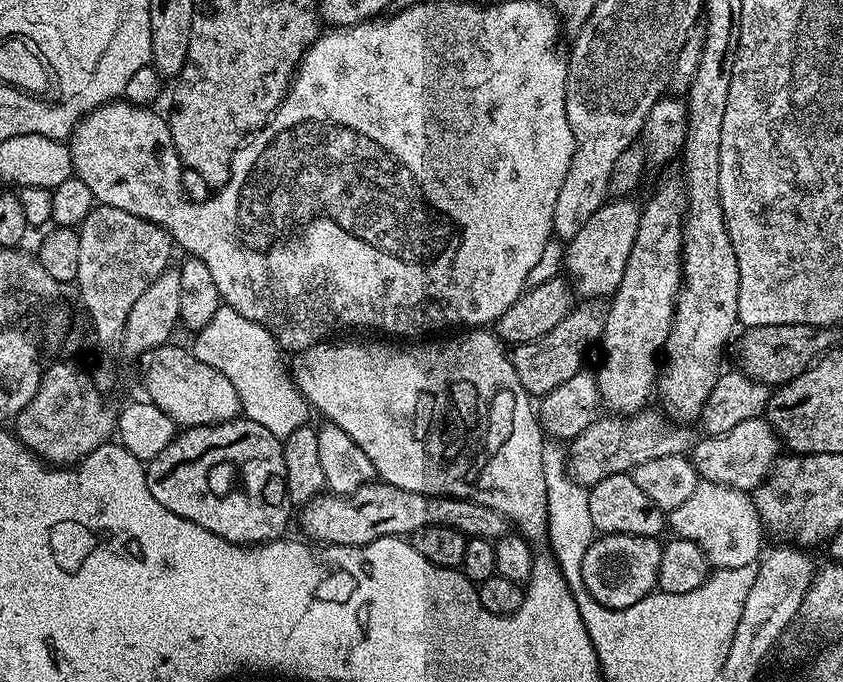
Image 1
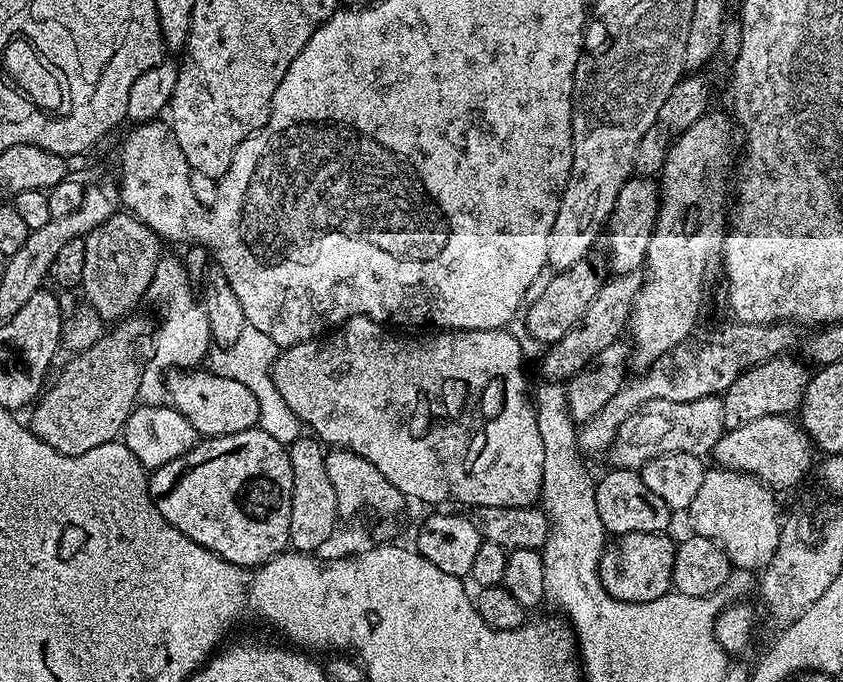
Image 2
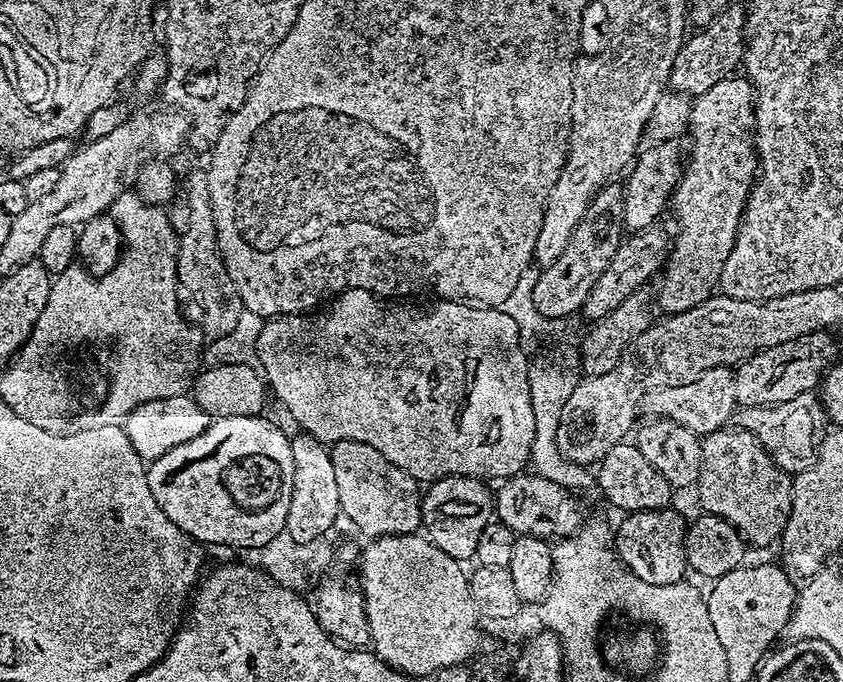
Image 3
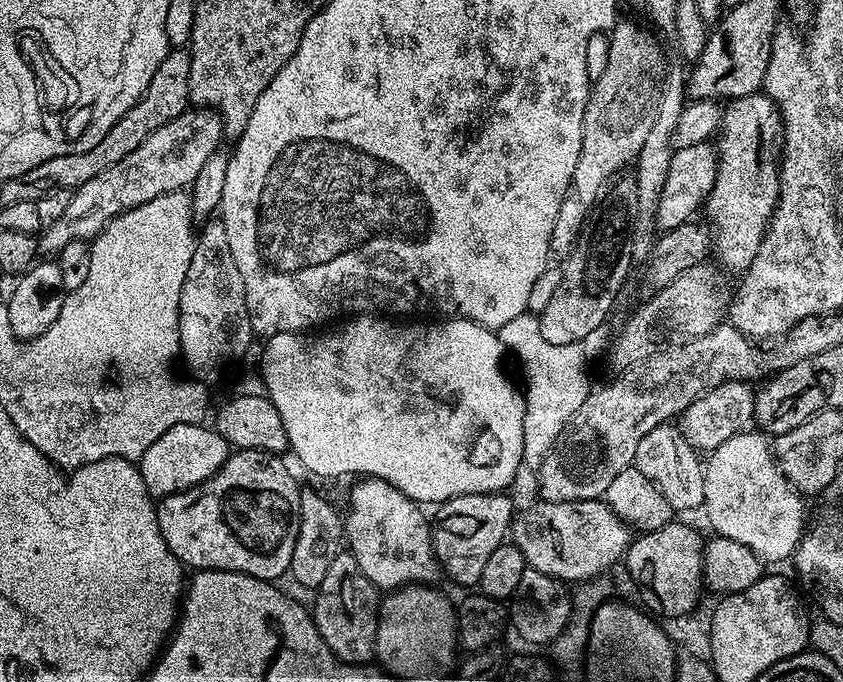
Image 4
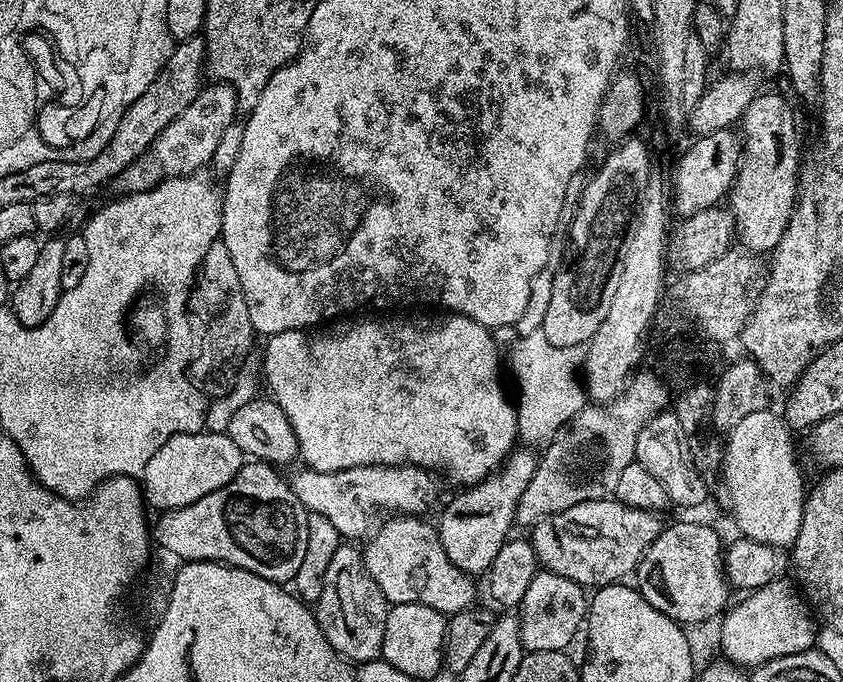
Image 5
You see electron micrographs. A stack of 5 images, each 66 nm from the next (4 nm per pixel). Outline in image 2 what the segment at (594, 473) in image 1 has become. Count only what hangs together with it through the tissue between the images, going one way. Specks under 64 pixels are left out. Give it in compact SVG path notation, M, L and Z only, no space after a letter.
M720 396L698 398L688 404L651 400L628 415L624 425L614 434L606 459L612 468L638 470L643 464L662 454L685 452L704 458L711 453L724 431L724 402Z

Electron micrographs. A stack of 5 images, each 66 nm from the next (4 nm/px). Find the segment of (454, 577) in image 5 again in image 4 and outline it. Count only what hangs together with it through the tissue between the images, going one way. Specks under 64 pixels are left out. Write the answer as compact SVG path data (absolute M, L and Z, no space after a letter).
M369 476L360 478L355 481L356 484L348 492L348 512L344 516L344 534L346 537L347 551L351 552L353 558L358 562L358 566L362 566L362 574L366 574L366 578L370 578L370 582L378 590L395 590L403 588L409 584L419 584L421 586L432 586L437 582L436 579L441 579L442 569L440 563L436 561L434 554L434 546L432 545L432 530L430 527L429 517L424 517L425 509L417 504L415 500L411 500L406 492L398 490L390 482L379 480L377 476Z

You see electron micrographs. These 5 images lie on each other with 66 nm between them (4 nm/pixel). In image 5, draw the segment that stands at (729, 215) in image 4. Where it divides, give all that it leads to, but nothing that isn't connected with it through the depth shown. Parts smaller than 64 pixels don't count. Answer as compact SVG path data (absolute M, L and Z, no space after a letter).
M761 91L750 106L746 106L738 121L738 132L742 137L740 168L736 171L736 181L726 197L726 204L736 218L736 236L743 251L753 254L770 254L778 246L798 199L798 181L802 167L800 160L800 136L796 133L796 116L784 96L776 92Z

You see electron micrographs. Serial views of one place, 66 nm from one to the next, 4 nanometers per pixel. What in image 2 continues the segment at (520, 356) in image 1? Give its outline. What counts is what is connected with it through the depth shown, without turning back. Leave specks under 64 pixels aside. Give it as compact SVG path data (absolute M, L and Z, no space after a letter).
M627 272L621 276L613 275L612 281L601 283L598 294L586 306L586 314L579 324L558 342L543 349L544 357L540 360L540 372L548 382L567 382L580 371L592 364L595 356L606 346L625 335L628 315L632 312L632 303L640 289L640 272Z

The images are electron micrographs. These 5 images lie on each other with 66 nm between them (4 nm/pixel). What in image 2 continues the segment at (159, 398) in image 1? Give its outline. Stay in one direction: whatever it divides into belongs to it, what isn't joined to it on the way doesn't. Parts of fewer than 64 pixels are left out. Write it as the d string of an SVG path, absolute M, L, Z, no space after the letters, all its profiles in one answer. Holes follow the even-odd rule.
M173 370L166 376L166 400L190 426L204 438L238 434L238 430L259 425L258 400L242 382L226 378L211 370ZM204 371L204 372L202 372Z

